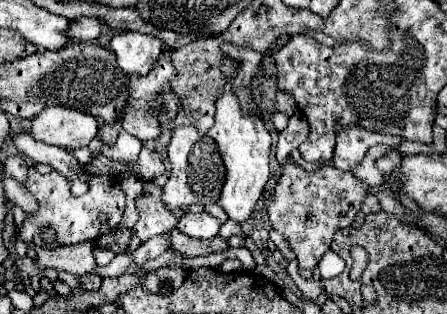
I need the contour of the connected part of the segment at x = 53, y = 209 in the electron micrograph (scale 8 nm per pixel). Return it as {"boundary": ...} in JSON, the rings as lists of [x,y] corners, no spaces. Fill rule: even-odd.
{"boundary":[[[36,168],[28,170],[28,180],[24,184],[34,196],[38,196],[40,208],[34,216],[28,216],[22,230],[18,232],[18,240],[32,242],[36,236],[40,236],[40,228],[54,228],[56,230],[56,242],[58,244],[78,244],[86,240],[94,240],[100,232],[102,222],[106,220],[108,226],[116,228],[122,212],[124,212],[124,192],[120,186],[116,186],[114,178],[110,176],[92,176],[90,178],[90,192],[84,194],[84,198],[72,196],[68,188],[68,180],[60,176],[56,170],[42,176],[36,172]]]}

